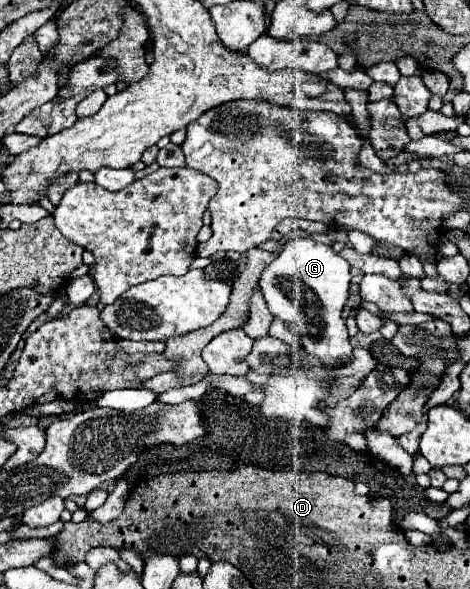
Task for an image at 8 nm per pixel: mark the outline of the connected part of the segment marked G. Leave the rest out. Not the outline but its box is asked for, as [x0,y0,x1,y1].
[259,236,353,370]

